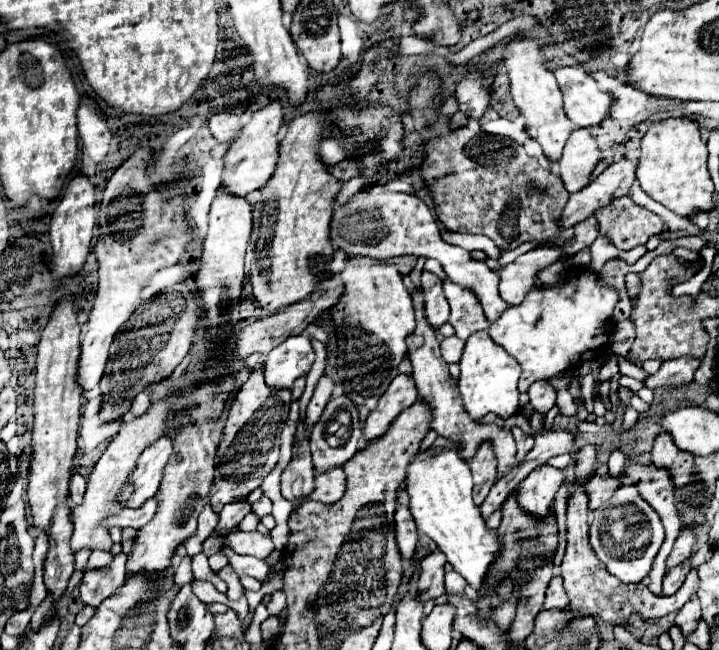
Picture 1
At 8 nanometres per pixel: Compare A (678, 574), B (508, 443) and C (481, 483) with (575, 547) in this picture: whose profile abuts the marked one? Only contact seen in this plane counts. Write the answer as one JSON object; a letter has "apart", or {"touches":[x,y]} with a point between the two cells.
{"A":{"touches":[679,587]},"B":"apart","C":"apart"}

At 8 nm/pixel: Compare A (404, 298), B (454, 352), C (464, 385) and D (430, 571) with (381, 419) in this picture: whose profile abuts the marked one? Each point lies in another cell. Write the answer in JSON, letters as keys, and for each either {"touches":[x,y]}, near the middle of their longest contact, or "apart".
{"A":{"touches":[387,388]},"B":"apart","C":"apart","D":"apart"}

